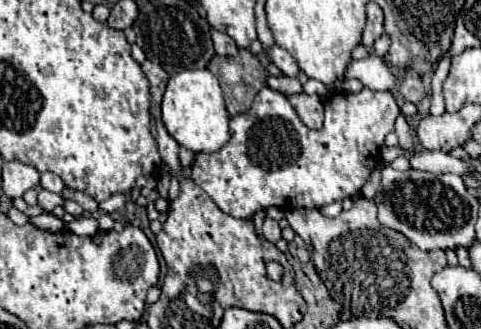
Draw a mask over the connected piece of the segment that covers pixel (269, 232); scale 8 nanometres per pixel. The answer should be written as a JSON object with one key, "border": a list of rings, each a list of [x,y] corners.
{"border":[[[265,218],[263,222],[263,236],[269,240],[269,242],[277,242],[281,238],[281,228],[279,228],[279,222],[273,220],[273,218]]]}

